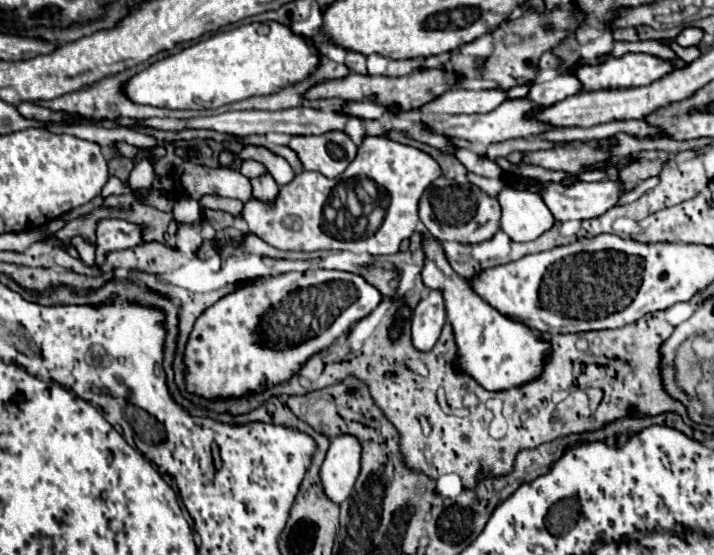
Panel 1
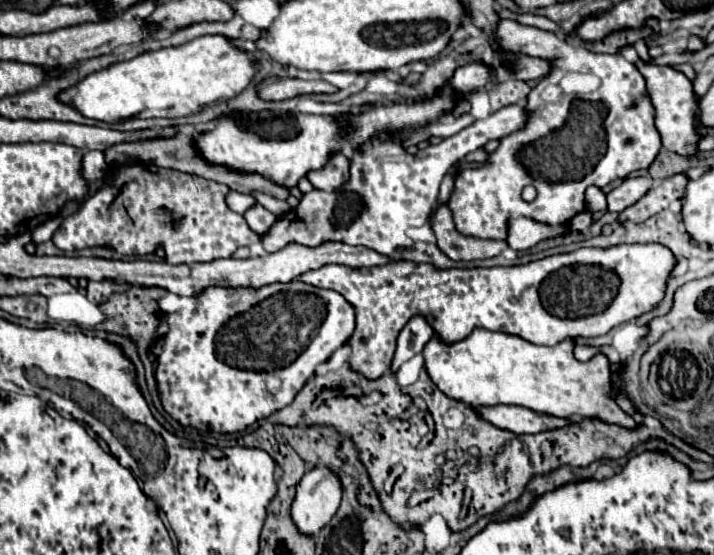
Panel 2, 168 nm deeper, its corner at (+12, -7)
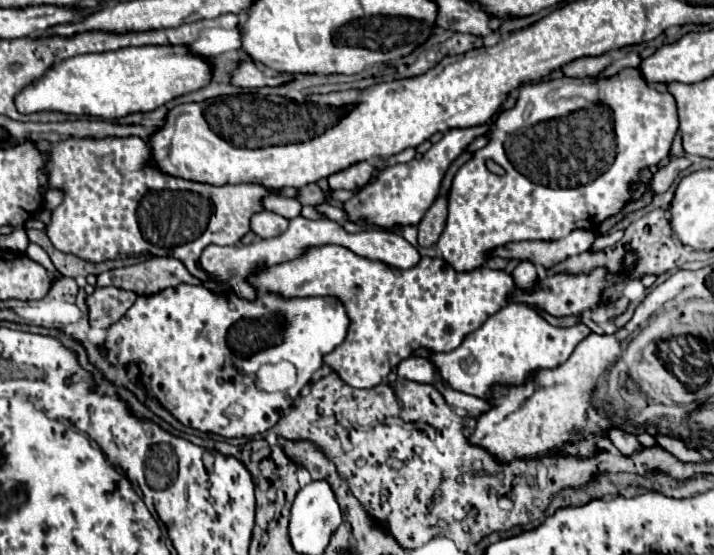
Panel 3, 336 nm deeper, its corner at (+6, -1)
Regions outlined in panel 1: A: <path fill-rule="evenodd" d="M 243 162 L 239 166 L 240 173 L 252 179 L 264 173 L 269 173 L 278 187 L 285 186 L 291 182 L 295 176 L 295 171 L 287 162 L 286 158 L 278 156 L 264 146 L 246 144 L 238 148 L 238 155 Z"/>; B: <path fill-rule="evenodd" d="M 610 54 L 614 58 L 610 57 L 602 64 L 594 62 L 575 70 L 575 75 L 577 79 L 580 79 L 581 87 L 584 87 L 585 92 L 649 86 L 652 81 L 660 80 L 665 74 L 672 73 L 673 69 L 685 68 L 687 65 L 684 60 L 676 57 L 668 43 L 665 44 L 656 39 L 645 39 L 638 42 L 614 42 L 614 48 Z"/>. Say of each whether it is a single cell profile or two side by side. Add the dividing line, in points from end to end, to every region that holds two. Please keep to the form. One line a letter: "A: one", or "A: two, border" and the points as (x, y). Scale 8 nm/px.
A: two, border (243, 161), (246, 159), (259, 161), (267, 172)
B: two, border (675, 57), (669, 60), (642, 52), (628, 52), (614, 58)

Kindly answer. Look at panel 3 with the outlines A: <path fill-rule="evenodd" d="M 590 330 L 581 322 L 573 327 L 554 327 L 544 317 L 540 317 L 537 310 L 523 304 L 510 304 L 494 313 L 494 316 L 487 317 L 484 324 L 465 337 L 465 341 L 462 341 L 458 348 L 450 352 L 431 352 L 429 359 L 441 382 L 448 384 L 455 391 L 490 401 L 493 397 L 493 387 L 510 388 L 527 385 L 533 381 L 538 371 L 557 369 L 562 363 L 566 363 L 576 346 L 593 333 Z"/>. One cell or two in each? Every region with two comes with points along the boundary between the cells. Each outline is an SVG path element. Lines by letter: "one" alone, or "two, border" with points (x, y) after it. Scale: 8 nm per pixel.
A: one

